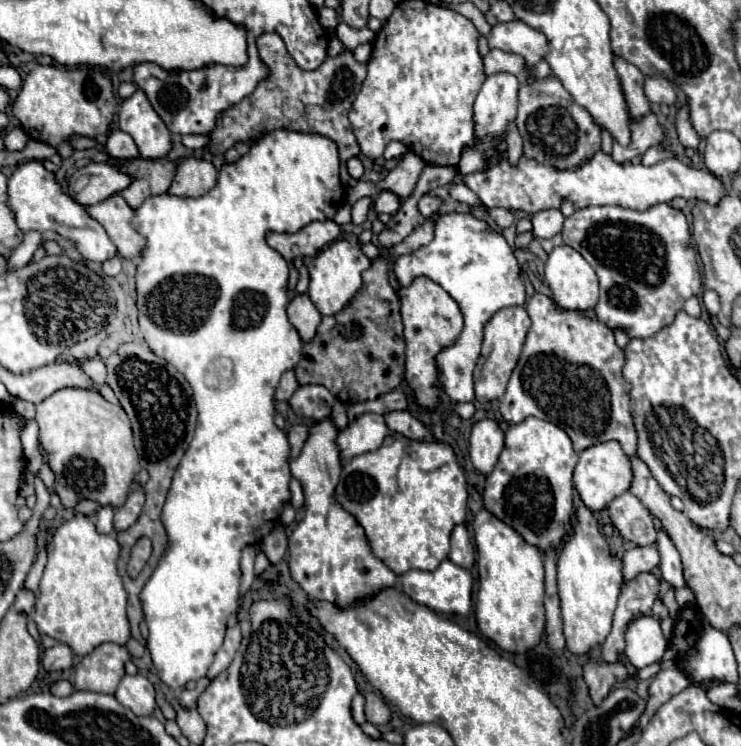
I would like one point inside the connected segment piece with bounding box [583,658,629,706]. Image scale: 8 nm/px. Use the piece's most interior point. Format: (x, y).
(599, 676)

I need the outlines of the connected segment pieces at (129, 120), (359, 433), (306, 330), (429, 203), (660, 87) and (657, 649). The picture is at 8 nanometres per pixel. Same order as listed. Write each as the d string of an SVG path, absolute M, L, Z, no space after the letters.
M143 90L123 100L117 122L119 130L133 136L143 158L163 158L171 150L169 130L151 108Z
M363 414L351 426L343 428L337 436L339 452L345 460L351 460L359 454L377 450L381 442L391 436L393 432L385 424L381 414Z
M297 294L289 302L287 316L289 316L289 322L297 328L303 342L309 342L315 336L317 326L321 322L321 314L307 294Z
M425 194L421 200L419 200L419 210L425 218L429 218L431 214L437 214L441 206L441 198L439 196L431 196L431 194Z
M645 78L645 96L655 104L673 106L677 102L675 88L667 78Z
M641 616L631 626L627 626L625 634L625 654L635 668L645 668L661 660L667 640L661 632L661 624L653 616Z

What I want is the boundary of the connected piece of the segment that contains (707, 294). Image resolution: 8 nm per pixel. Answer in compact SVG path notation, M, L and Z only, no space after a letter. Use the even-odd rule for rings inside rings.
M705 290L703 292L703 304L705 304L709 314L717 314L719 312L719 296L717 296L717 292Z

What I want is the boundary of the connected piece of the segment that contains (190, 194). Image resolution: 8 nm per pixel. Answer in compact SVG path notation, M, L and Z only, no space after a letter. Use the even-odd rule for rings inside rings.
M187 158L179 164L169 194L181 198L199 198L207 194L217 182L217 170L211 162Z

